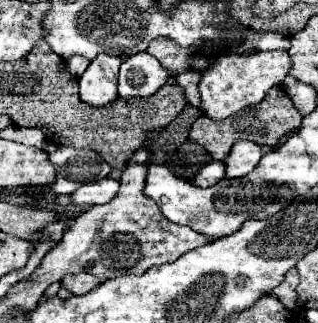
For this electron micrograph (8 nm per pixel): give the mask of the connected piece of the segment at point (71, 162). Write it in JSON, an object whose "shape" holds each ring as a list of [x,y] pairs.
{"shape":[[[48,144],[44,150],[58,170],[56,184],[52,186],[56,194],[72,194],[78,186],[106,178],[112,172],[112,168],[94,150],[78,150],[54,144]]]}

